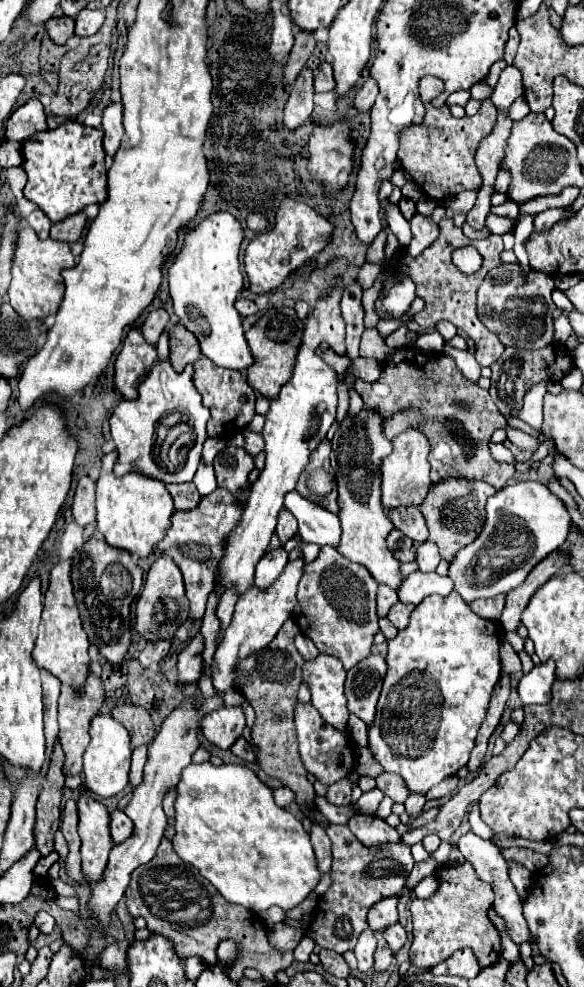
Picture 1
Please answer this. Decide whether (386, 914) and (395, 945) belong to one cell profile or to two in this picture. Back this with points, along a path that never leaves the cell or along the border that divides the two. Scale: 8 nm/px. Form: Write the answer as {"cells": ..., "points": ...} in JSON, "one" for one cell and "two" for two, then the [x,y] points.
{"cells":"two","points":[[382,931],[385,930],[385,928],[389,928],[389,926],[396,924],[398,921]]}

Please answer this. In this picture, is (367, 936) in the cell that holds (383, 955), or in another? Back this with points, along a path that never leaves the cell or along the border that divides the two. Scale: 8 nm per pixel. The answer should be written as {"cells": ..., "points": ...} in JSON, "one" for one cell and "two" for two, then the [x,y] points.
{"cells":"two","points":[[372,972],[372,969],[374,968],[374,953],[377,947],[377,939],[375,938],[374,931]]}

